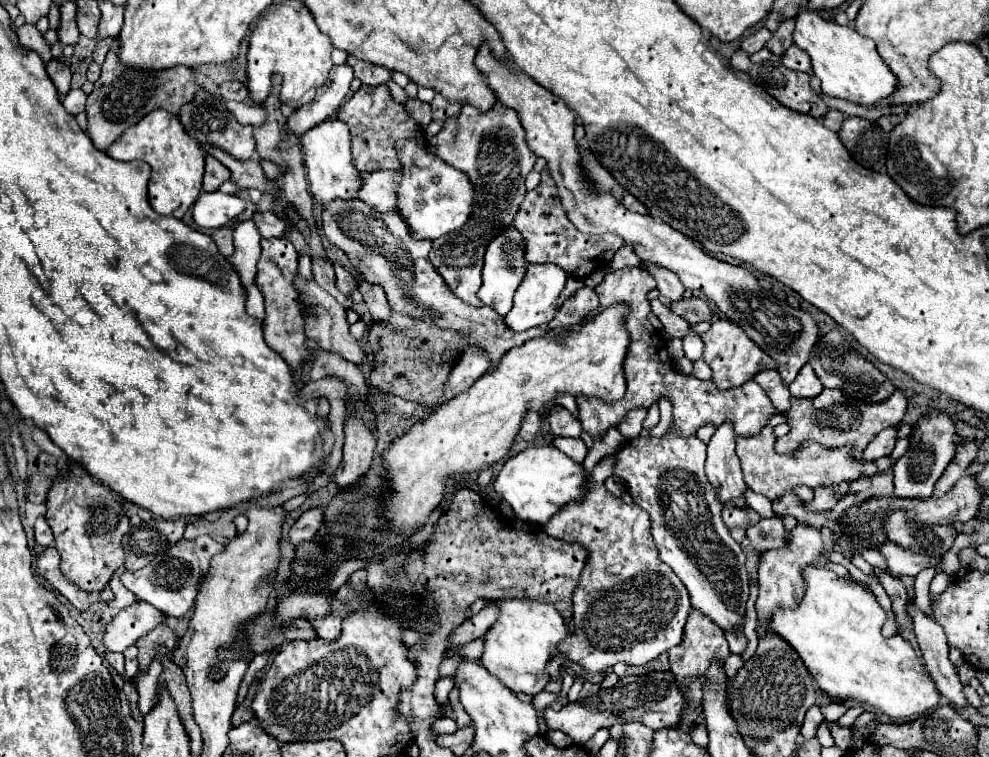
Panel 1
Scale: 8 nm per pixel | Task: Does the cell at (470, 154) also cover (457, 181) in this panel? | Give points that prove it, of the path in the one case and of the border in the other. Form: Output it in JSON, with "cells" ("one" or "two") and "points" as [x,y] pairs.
{"cells":"two","points":[[430,148],[430,154],[434,154],[436,158],[441,158],[442,162],[469,175],[475,194],[474,213],[469,219]]}

